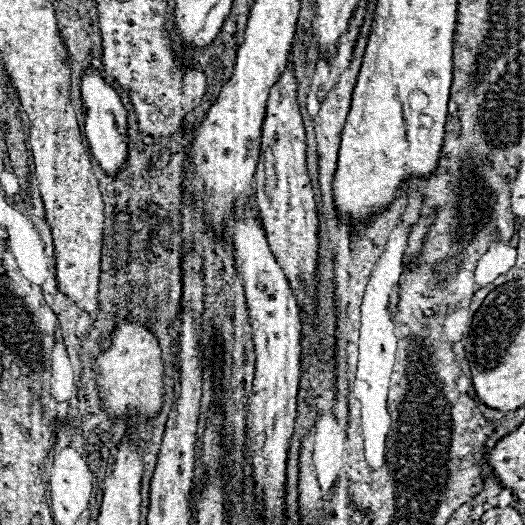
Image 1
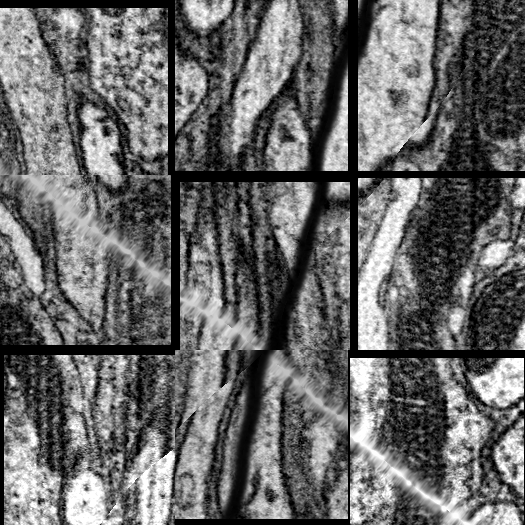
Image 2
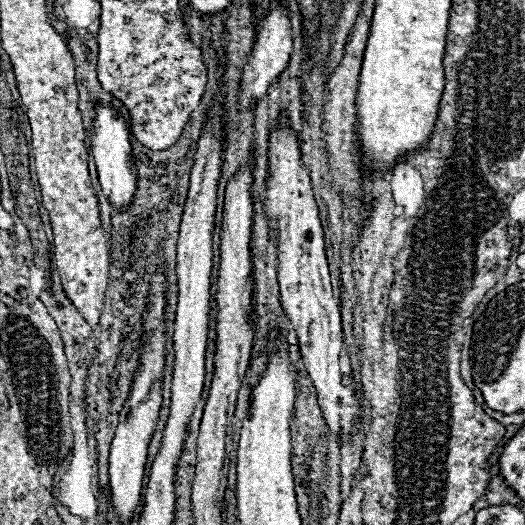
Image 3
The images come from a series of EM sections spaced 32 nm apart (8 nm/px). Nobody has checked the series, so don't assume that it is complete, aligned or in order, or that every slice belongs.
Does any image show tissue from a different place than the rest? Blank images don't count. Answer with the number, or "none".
none

